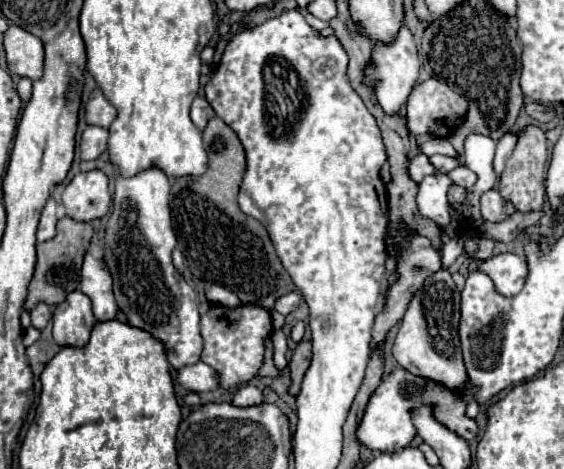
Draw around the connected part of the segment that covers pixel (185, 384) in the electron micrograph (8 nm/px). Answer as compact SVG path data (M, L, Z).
M196 362L192 366L178 368L176 378L182 388L186 388L190 392L198 392L198 394L208 392L208 390L216 390L220 386L216 372L204 362Z

